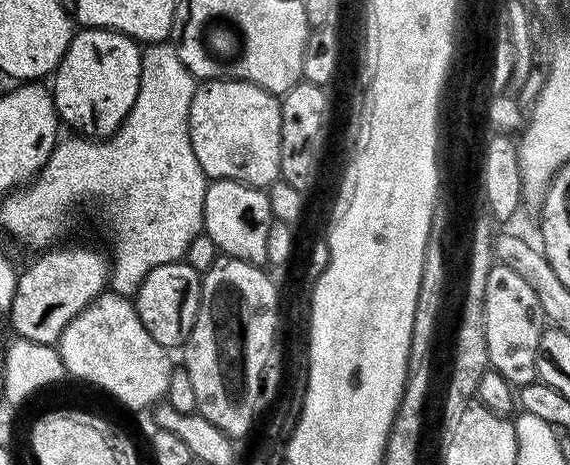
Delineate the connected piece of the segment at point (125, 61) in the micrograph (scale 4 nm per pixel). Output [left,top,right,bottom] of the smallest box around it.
[53,26,141,139]

